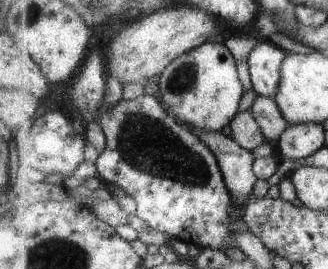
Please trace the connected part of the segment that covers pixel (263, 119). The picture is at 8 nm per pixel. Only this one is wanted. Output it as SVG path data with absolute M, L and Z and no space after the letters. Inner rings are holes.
M259 95L251 112L255 115L267 140L276 145L290 125L283 116L277 101L274 98Z

